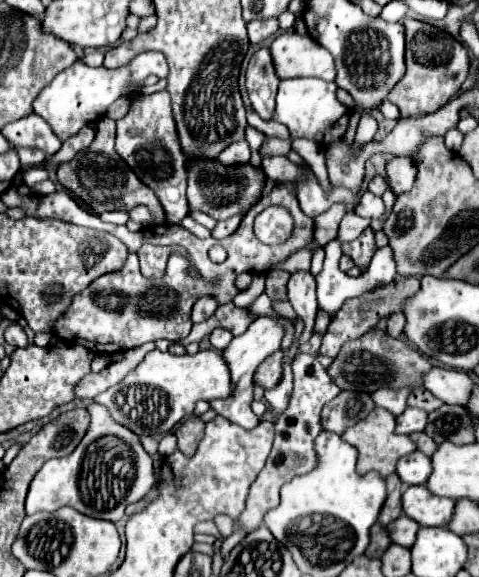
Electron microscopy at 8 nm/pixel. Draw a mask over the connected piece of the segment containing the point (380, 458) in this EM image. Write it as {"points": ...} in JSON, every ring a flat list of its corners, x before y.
{"points":[[374,408,364,420,360,420,358,424,350,426,344,434,342,440,356,446,358,448,358,464,356,464,356,472,358,474,366,474,366,472,378,472,382,478,386,478,388,474,392,474,396,470,396,462,414,452,416,444,412,444,412,440,408,436,396,434,394,432,396,426,396,418,390,412,384,412,384,408]]}

